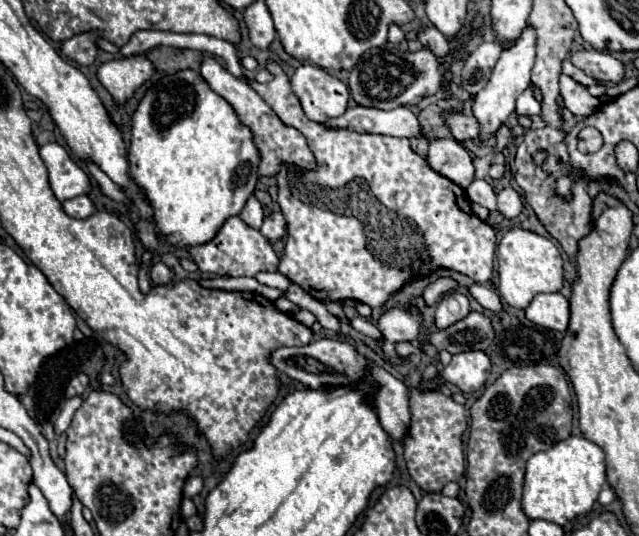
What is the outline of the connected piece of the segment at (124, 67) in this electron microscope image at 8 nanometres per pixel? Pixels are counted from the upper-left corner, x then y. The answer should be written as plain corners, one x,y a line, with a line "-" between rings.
144,54
122,58
122,60
110,60
98,68
100,84
114,96
118,104
124,104
126,98
130,98
134,90
152,74
154,68
144,58

